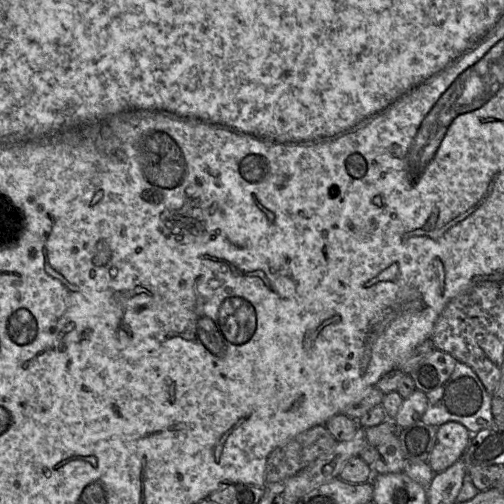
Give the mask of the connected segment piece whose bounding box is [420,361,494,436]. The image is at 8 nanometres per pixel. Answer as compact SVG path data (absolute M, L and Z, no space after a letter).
M457 362L449 379L440 387L427 395L427 408L420 421L434 426L440 426L449 421L455 421L465 426L472 434L494 424L492 415L492 396L474 372L463 362Z

